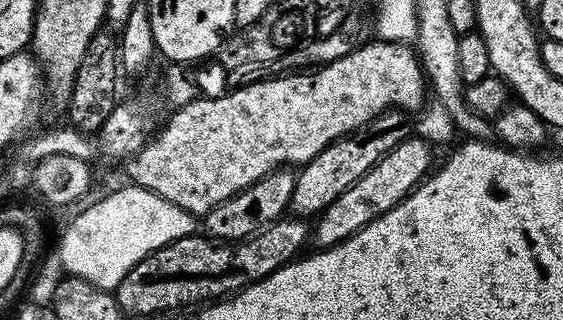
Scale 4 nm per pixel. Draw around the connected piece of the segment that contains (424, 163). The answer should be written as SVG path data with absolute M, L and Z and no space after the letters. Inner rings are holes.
M407 138L403 144L397 144L392 151L384 154L360 182L348 186L332 206L328 206L320 213L312 224L312 240L319 249L332 248L344 242L350 236L355 236L364 226L368 226L376 218L388 214L401 200L405 200L424 177L431 171L430 168L431 145L419 138Z

